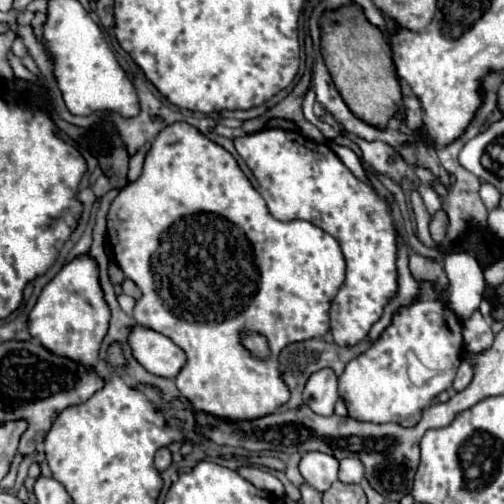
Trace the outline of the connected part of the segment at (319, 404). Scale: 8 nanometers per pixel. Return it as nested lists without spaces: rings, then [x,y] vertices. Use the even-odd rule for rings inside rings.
[[[320,370],[310,376],[304,388],[304,404],[320,416],[332,416],[338,400],[338,378],[332,370]]]

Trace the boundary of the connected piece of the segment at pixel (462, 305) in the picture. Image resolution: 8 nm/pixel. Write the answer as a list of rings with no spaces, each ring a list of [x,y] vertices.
[[[452,252],[444,258],[444,270],[450,280],[448,306],[466,320],[482,302],[484,296],[484,274],[480,264],[468,252]]]

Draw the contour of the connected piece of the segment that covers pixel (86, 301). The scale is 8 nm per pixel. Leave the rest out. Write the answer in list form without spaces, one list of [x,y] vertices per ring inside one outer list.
[[[80,254],[46,284],[28,316],[28,330],[32,338],[40,340],[40,344],[50,352],[86,366],[96,366],[98,348],[108,332],[108,322],[110,308],[100,286],[98,262],[90,254]]]

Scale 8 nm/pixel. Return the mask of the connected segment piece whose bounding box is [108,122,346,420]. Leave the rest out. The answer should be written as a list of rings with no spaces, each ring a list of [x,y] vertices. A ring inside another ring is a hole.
[[[174,122],[172,126],[166,126],[154,138],[154,142],[146,154],[142,174],[138,176],[138,180],[126,184],[118,192],[118,196],[114,198],[114,202],[110,206],[108,242],[114,250],[116,262],[124,270],[126,278],[130,278],[142,290],[142,298],[136,302],[136,308],[134,308],[134,320],[142,326],[148,326],[148,328],[154,328],[156,332],[162,332],[164,336],[168,336],[174,344],[178,344],[186,352],[186,364],[178,372],[178,376],[174,378],[182,396],[186,396],[196,410],[202,410],[202,412],[208,412],[208,414],[214,414],[220,418],[228,418],[228,420],[254,420],[254,418],[272,414],[276,408],[280,408],[288,400],[290,392],[284,386],[284,382],[280,380],[278,354],[290,342],[302,342],[308,338],[322,338],[330,330],[330,318],[328,318],[330,304],[332,304],[332,298],[336,296],[336,290],[344,282],[344,270],[346,270],[342,250],[330,234],[326,234],[318,226],[304,222],[304,220],[280,222],[280,220],[272,218],[272,214],[268,214],[268,206],[266,206],[264,198],[254,190],[254,186],[246,178],[246,174],[240,170],[234,156],[228,150],[224,150],[220,144],[208,140],[204,134],[200,134],[188,122]],[[248,330],[264,334],[268,338],[268,346],[270,346],[268,358],[256,358],[250,350],[246,350],[242,346],[240,334],[244,334]]]

